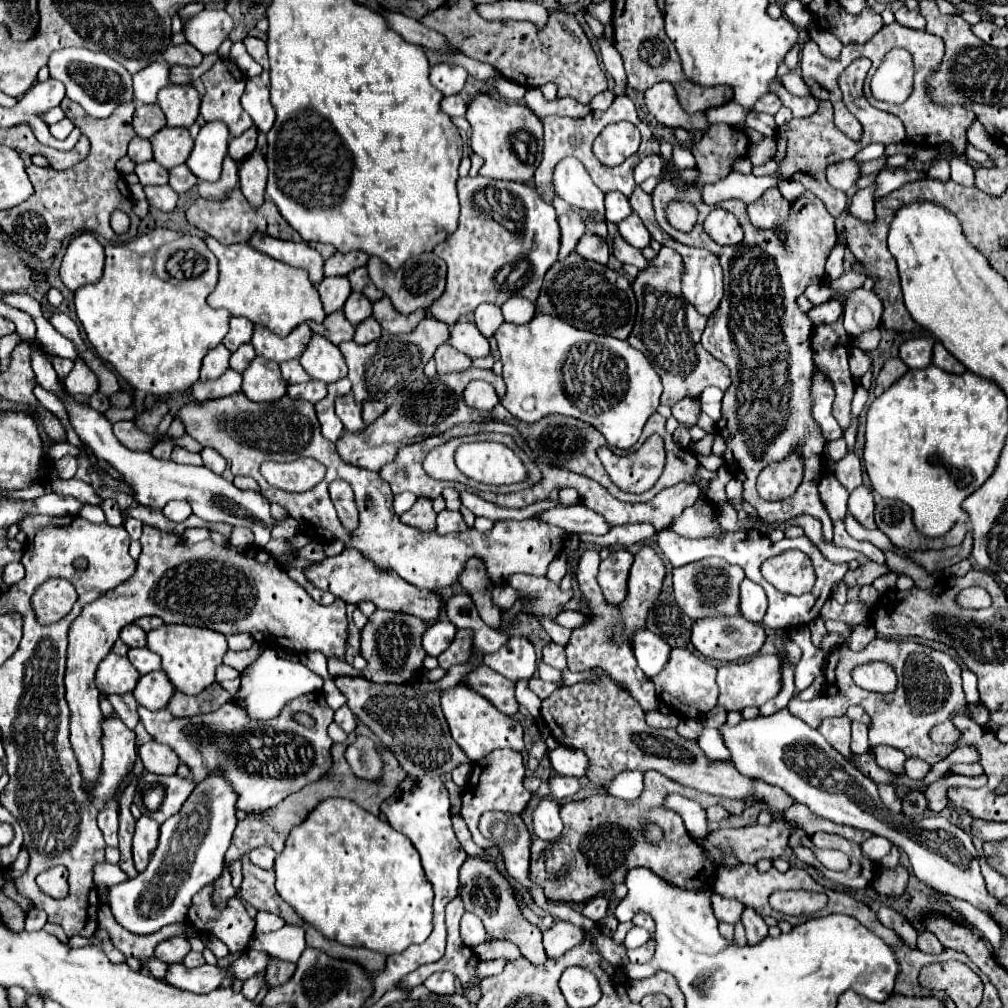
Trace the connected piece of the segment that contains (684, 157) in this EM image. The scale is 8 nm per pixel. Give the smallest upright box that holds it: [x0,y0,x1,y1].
[673,145,695,169]

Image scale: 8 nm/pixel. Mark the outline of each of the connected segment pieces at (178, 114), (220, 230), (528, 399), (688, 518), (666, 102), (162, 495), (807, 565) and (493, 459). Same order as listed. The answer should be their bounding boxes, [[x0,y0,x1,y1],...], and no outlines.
[[159,85,201,127],[185,189,303,245],[495,315,663,449],[669,497,725,539],[645,83,709,131],[31,349,277,547],[761,551,815,595],[455,443,527,485]]

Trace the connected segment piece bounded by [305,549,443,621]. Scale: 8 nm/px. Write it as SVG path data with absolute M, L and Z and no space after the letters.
M345 549L341 555L327 557L325 561L315 563L313 567L309 567L305 571L307 571L307 579L311 579L311 583L315 583L323 591L331 591L335 597L343 599L347 605L357 605L359 601L367 599L367 601L373 601L377 605L377 609L411 613L423 621L435 621L441 613L443 595L439 595L435 591L419 589L419 587L407 583L405 579L399 579L399 575L395 575L395 571L383 571L383 569L375 567L373 561L363 557L355 549Z

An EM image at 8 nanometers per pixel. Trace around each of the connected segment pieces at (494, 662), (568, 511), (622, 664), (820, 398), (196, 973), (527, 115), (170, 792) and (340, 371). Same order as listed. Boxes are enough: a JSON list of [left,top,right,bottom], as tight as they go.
[[483,637,537,683],[539,505,611,535],[565,547,665,711],[811,369,843,443],[165,963,227,993],[465,93,543,183],[135,773,195,823],[301,335,347,383]]

